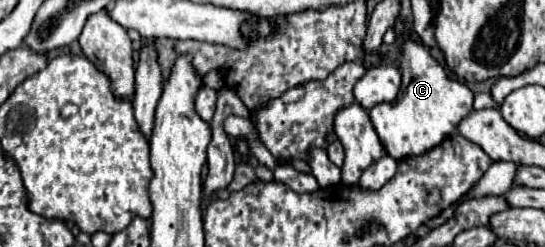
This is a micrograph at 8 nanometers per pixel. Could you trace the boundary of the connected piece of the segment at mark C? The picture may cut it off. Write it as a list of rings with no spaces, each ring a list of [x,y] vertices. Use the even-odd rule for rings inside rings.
[[[404,37],[400,97],[370,109],[370,119],[386,153],[394,159],[402,159],[422,155],[450,137],[458,123],[472,111],[472,101],[474,95],[464,83],[454,79],[420,43]]]

